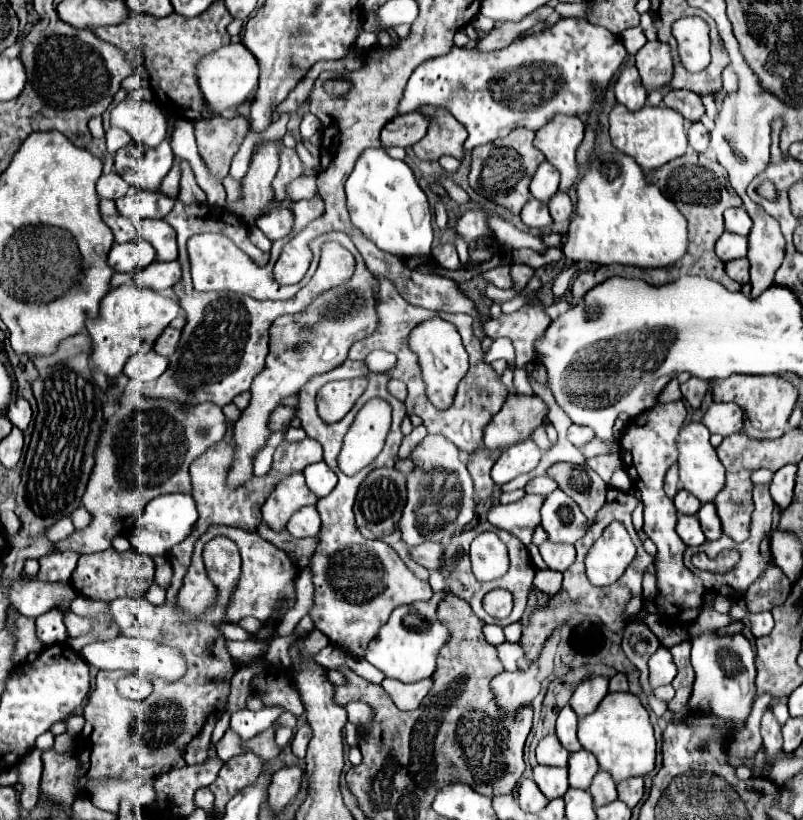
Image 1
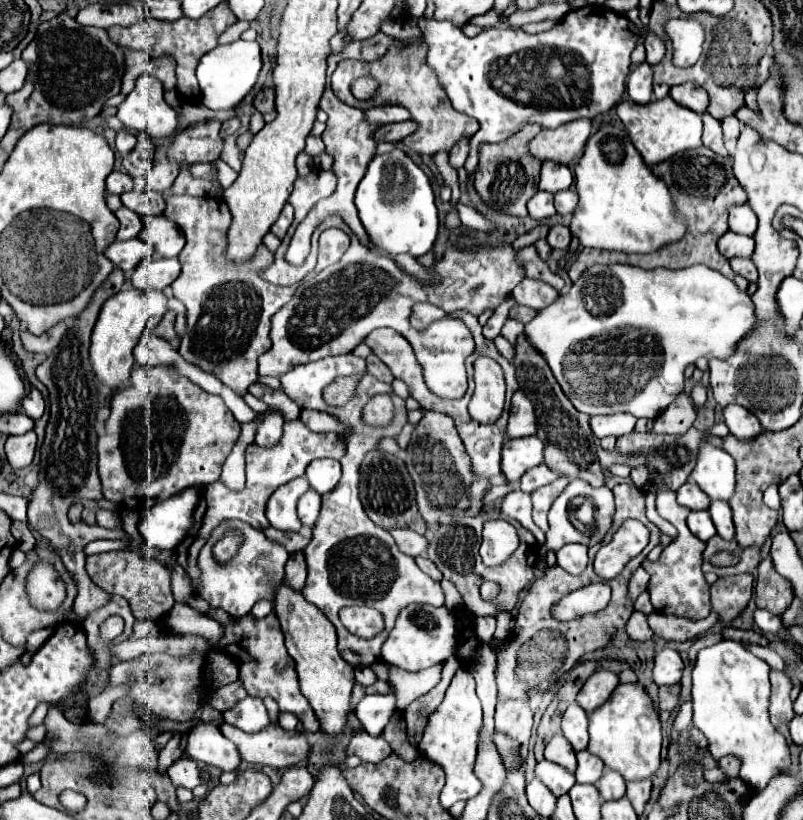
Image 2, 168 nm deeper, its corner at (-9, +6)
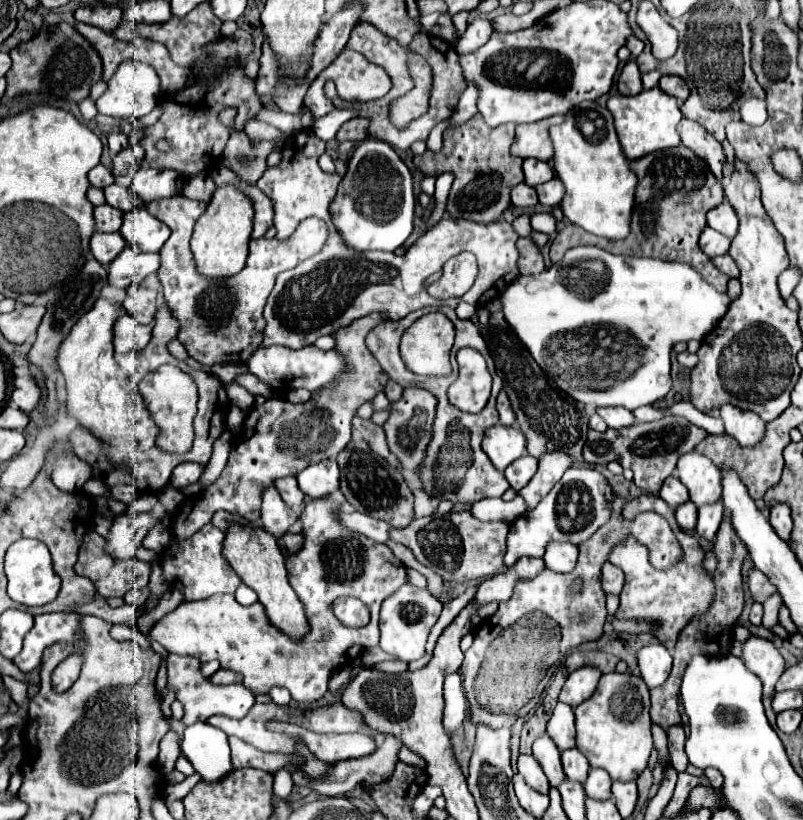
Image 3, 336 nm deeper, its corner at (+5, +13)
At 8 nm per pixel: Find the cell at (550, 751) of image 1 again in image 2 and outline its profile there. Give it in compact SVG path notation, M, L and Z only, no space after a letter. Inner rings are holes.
M557 733L545 747L545 759L563 765L569 771L575 771L577 767L577 759L575 759L575 751L571 749L571 743L563 737L563 733Z

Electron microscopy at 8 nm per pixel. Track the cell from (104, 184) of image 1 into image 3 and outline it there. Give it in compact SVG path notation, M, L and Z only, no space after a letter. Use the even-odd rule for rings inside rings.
M97 164L91 172L89 172L89 182L95 188L107 188L109 184L113 184L113 174L109 168L105 168L103 164Z

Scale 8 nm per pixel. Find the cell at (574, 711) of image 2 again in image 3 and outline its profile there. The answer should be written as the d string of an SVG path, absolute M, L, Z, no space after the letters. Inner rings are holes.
M561 702L555 706L547 722L547 734L553 738L561 752L575 748L575 714L571 706Z

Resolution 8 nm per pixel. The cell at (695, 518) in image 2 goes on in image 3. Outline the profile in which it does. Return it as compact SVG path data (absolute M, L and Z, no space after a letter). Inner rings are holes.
M693 502L681 504L675 512L675 518L677 518L677 524L681 526L681 530L693 532L695 524L697 524L697 506Z

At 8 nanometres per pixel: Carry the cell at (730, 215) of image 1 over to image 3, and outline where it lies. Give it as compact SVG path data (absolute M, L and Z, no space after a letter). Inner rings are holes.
M724 198L721 206L707 212L707 226L725 234L727 238L733 238L737 234L739 220L737 220L737 214L735 214L733 206L726 198Z

